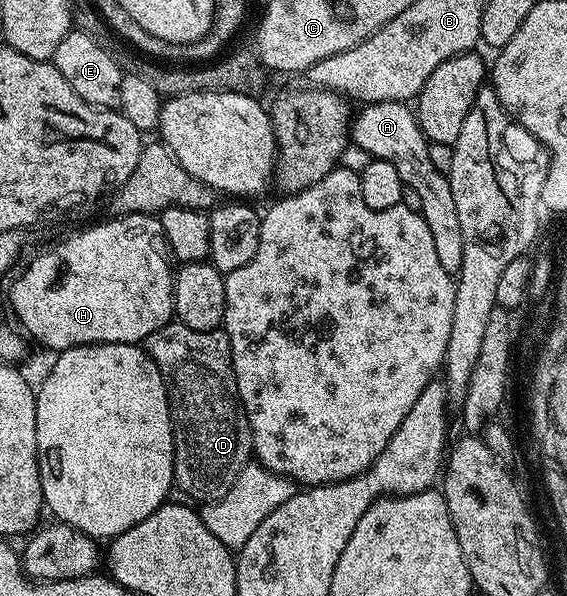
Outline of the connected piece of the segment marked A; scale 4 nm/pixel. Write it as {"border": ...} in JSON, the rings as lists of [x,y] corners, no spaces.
{"border":[[[401,101],[399,103],[369,103],[367,105],[361,106],[359,108],[361,111],[357,110],[355,112],[354,118],[350,124],[350,139],[353,144],[357,143],[362,150],[365,151],[365,156],[381,159],[382,161],[390,161],[390,165],[394,165],[394,169],[398,169],[398,177],[402,177],[405,188],[409,191],[413,191],[416,195],[416,202],[418,204],[418,210],[421,215],[423,215],[426,225],[430,225],[430,233],[434,237],[434,249],[438,253],[438,261],[442,261],[442,269],[451,271],[453,273],[459,272],[460,266],[462,265],[462,225],[458,225],[458,209],[454,206],[454,193],[450,189],[450,181],[448,180],[447,174],[438,169],[434,169],[434,164],[430,161],[430,149],[428,148],[428,140],[424,138],[420,124],[416,122],[416,116],[414,114],[413,108],[409,106],[407,102]]]}

